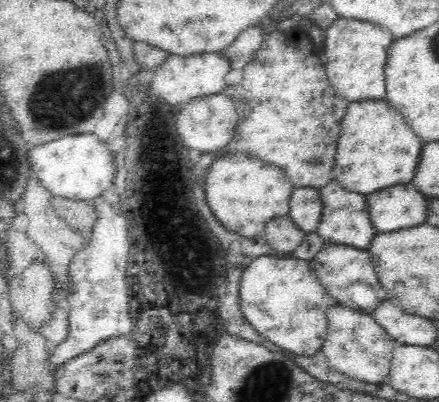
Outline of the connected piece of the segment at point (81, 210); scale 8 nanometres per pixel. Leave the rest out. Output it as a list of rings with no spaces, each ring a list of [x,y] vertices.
[[[57,196],[52,197],[50,205],[71,226],[71,230],[77,231],[81,235],[81,239],[83,239],[81,248],[85,250],[85,247],[89,244],[96,221],[94,202],[91,200],[74,201]]]

